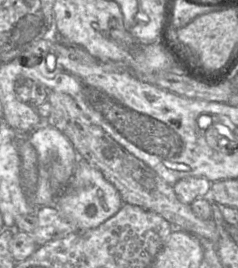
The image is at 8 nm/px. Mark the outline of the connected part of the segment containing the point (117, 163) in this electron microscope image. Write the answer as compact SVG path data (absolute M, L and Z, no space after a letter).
M49 91L47 101L51 105L49 125L57 128L70 140L79 157L101 171L105 179L118 190L124 203L152 211L168 221L174 229L188 232L216 245L220 234L215 221L212 218L203 220L196 216L189 204L178 200L173 185L165 182L153 169L129 153L100 126L91 122L70 95Z

